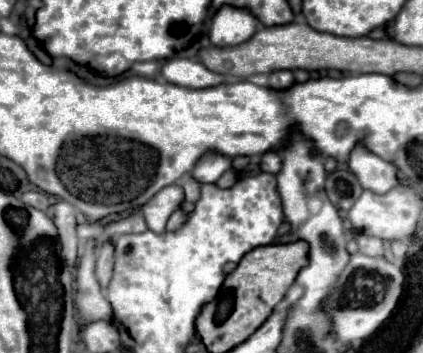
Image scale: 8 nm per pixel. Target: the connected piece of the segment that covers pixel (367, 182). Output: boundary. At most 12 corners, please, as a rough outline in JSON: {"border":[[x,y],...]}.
{"border":[[360,143],[348,169],[364,189],[386,193],[398,185],[396,167]]}

